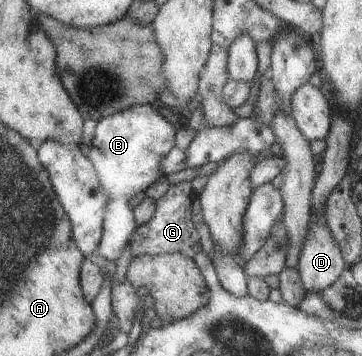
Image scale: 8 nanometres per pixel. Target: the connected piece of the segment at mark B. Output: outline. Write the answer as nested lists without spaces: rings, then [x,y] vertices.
[[[144,104],[118,111],[97,121],[89,145],[90,159],[100,179],[102,189],[110,197],[104,214],[103,236],[99,254],[107,260],[117,260],[139,226],[132,211],[139,197],[164,174],[160,163],[175,146],[176,129],[159,112],[160,104]]]

